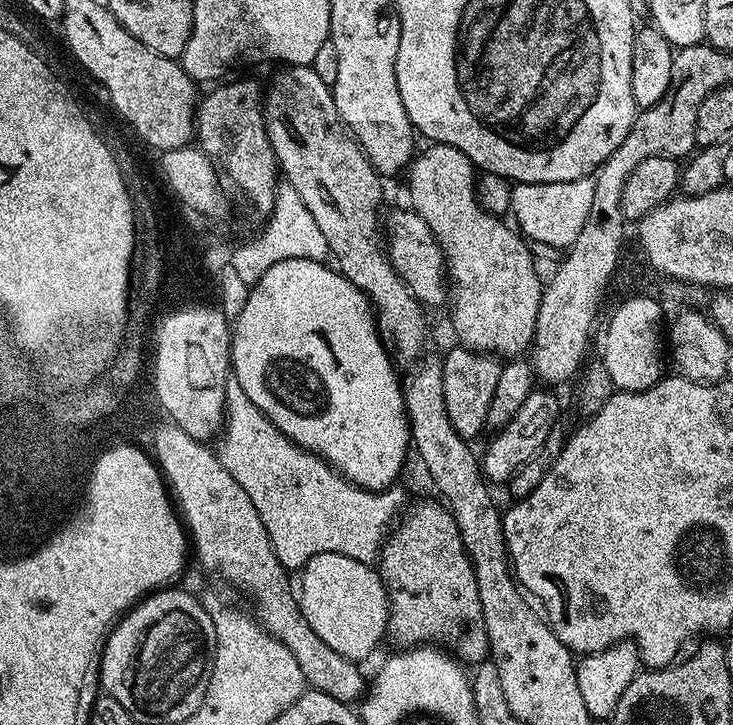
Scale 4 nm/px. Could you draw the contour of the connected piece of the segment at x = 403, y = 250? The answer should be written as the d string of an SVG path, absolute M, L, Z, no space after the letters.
M414 210L408 212L396 212L386 220L386 251L388 261L393 270L402 278L402 282L412 292L415 300L429 309L436 308L440 303L447 301L450 296L450 284L446 279L446 265L444 252L440 243L434 238L434 234L426 222Z

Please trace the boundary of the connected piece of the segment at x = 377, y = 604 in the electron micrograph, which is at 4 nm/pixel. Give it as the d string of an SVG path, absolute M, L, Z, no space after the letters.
M318 554L308 560L299 576L298 603L310 630L330 650L350 661L364 662L388 631L388 595L379 571L342 554Z

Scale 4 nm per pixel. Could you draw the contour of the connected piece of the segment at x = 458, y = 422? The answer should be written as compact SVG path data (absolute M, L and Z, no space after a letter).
M455 346L442 356L442 398L446 398L446 415L450 417L450 426L460 437L469 442L486 428L486 413L490 410L490 402L494 398L494 390L498 386L498 374L502 364L497 357L486 352L472 352L463 346Z

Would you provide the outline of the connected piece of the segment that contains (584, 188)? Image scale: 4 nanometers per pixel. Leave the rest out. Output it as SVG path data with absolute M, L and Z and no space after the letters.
M583 176L570 182L542 182L541 184L511 185L511 215L516 215L514 224L529 241L549 244L552 248L567 249L578 238L578 230L586 223L590 205L594 199L594 179Z

